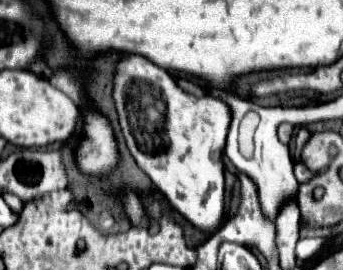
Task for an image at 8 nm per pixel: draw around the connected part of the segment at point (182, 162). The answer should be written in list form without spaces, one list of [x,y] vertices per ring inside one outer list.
[[[125,55],[117,65],[113,99],[137,165],[193,227],[209,237],[217,235],[225,215],[225,177],[219,155],[229,133],[229,105],[213,95],[195,97],[183,91],[165,69],[141,55]]]

